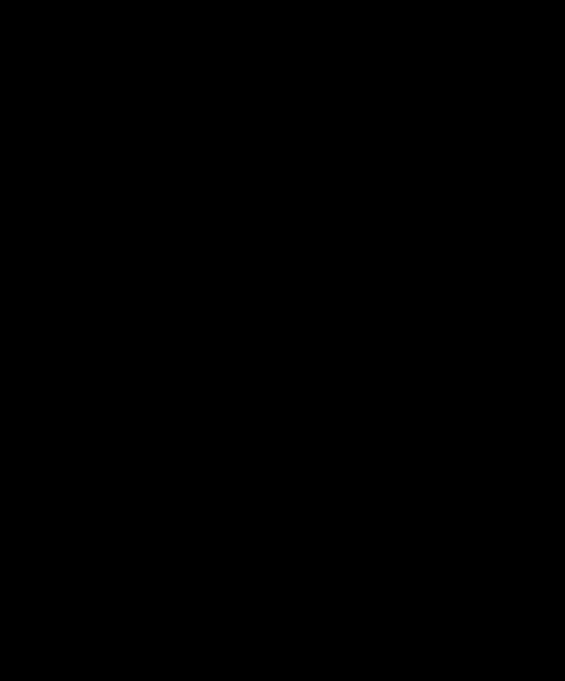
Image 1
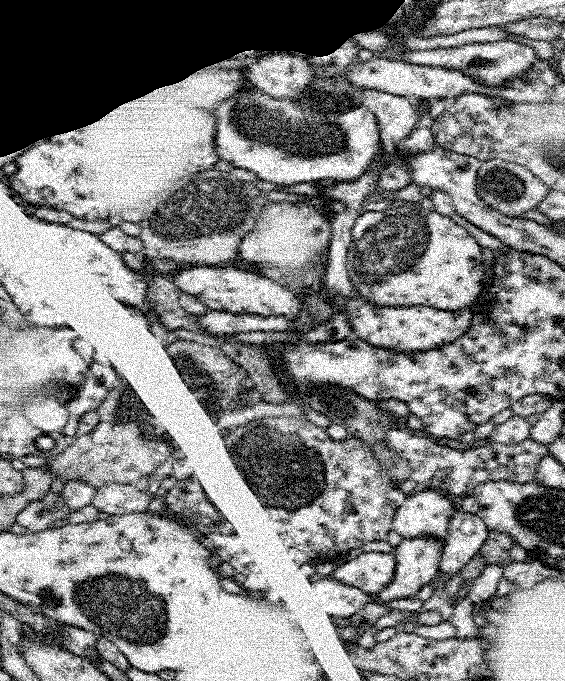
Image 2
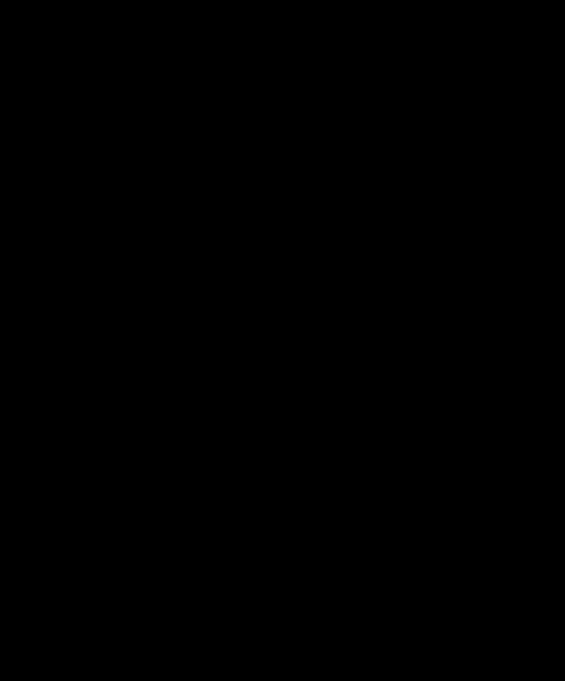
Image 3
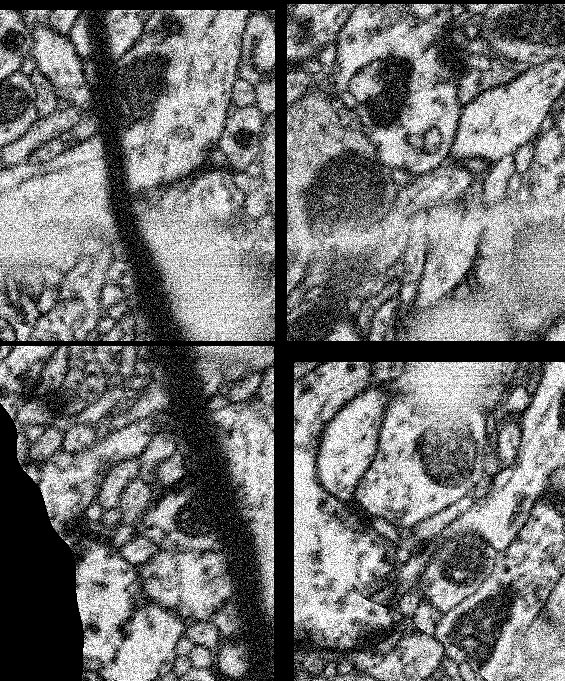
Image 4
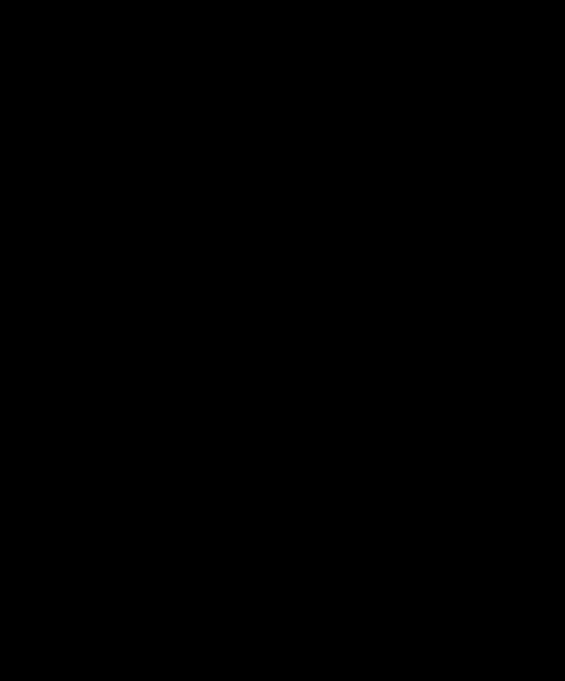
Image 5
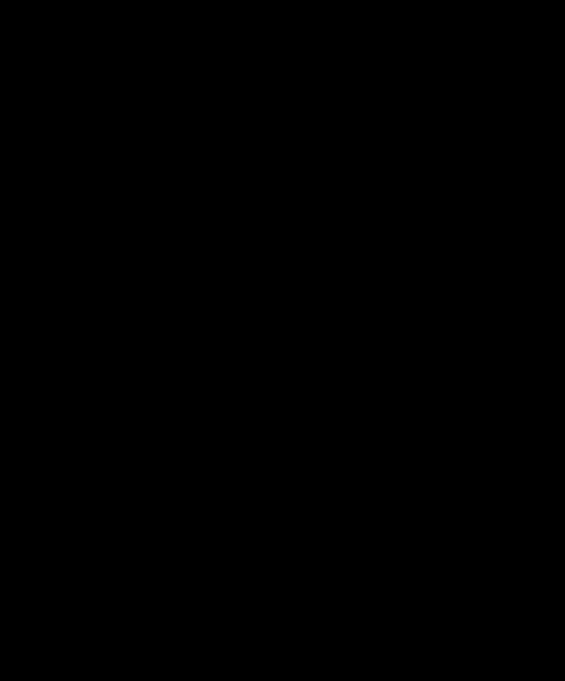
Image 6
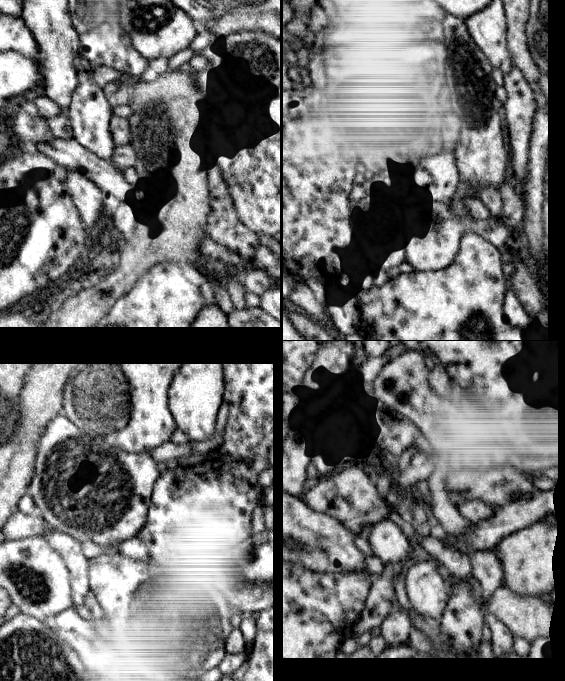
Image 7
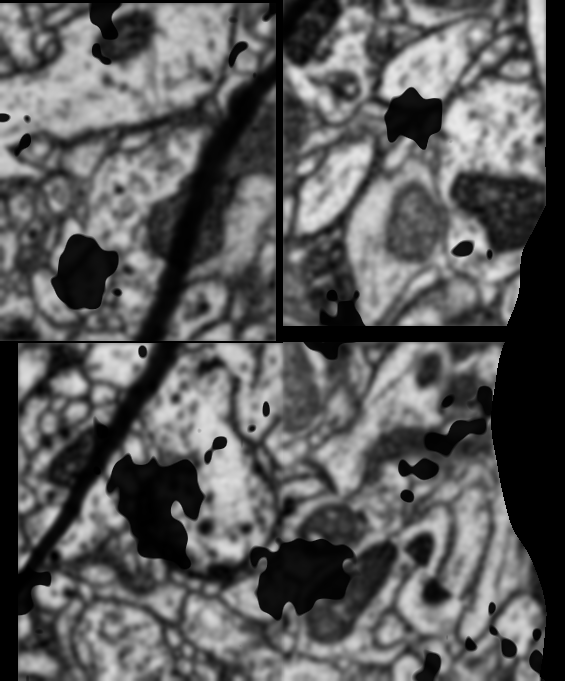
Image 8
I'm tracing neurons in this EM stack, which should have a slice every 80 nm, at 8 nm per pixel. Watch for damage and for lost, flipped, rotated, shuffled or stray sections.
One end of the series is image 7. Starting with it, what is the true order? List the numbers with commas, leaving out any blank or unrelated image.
7, 8, 4, 2

